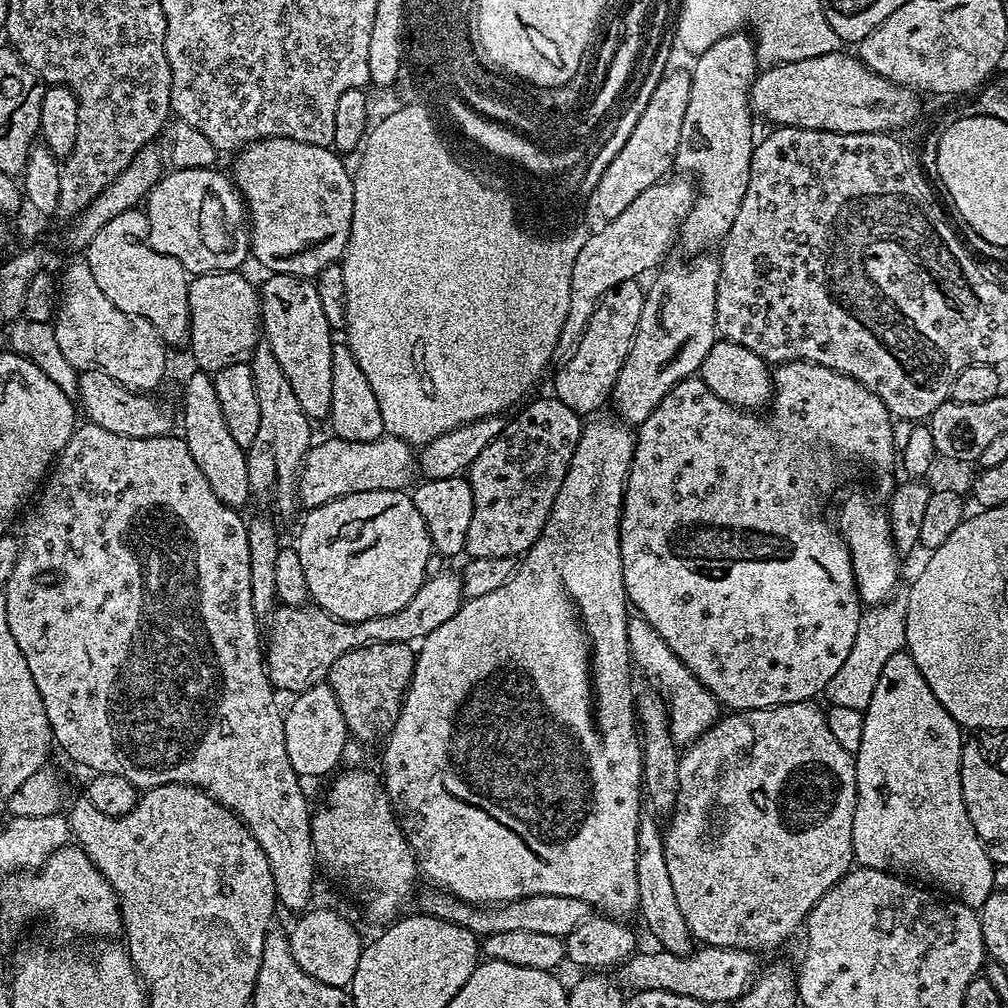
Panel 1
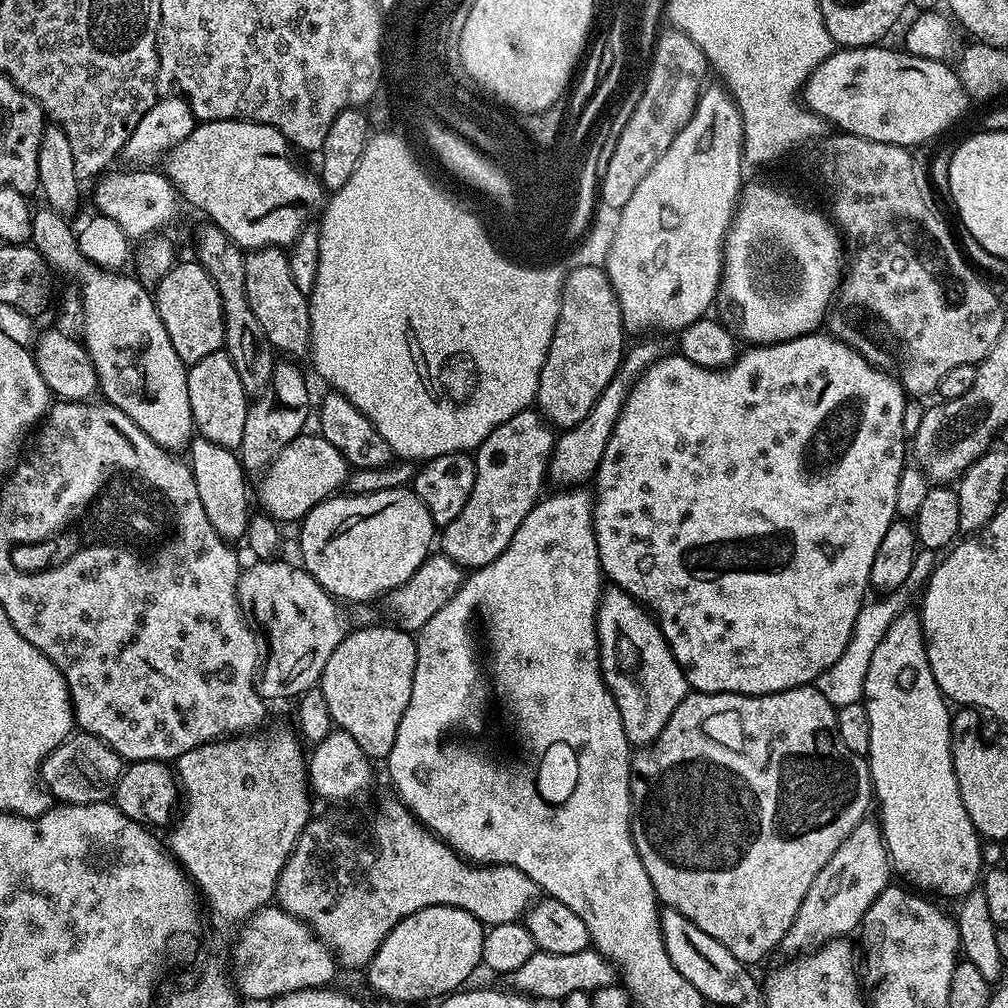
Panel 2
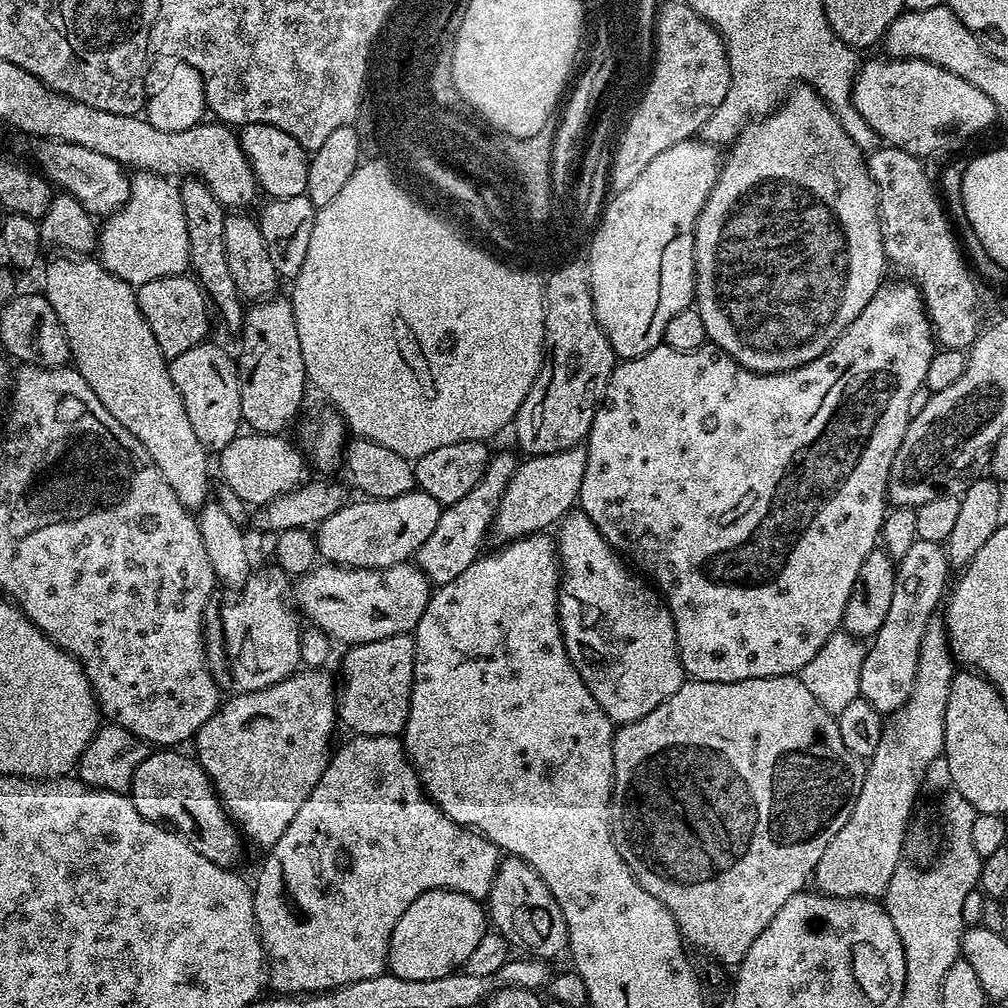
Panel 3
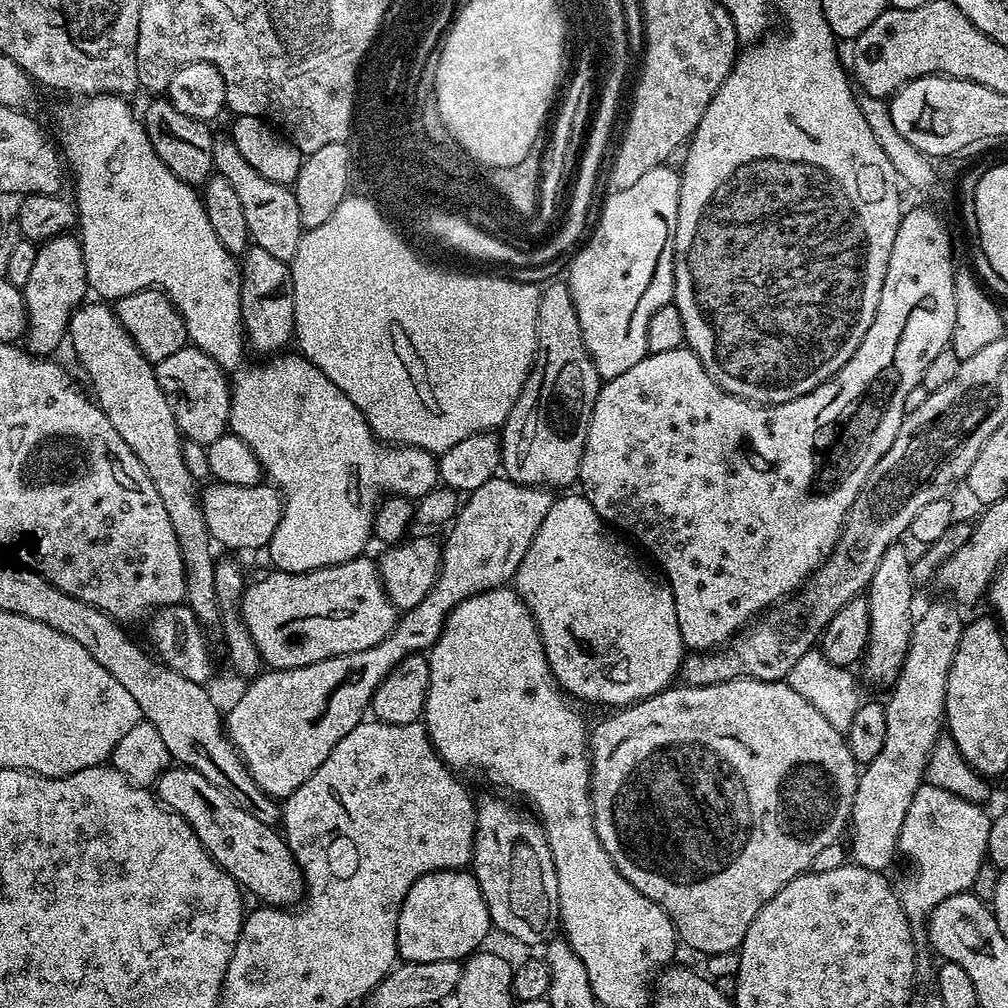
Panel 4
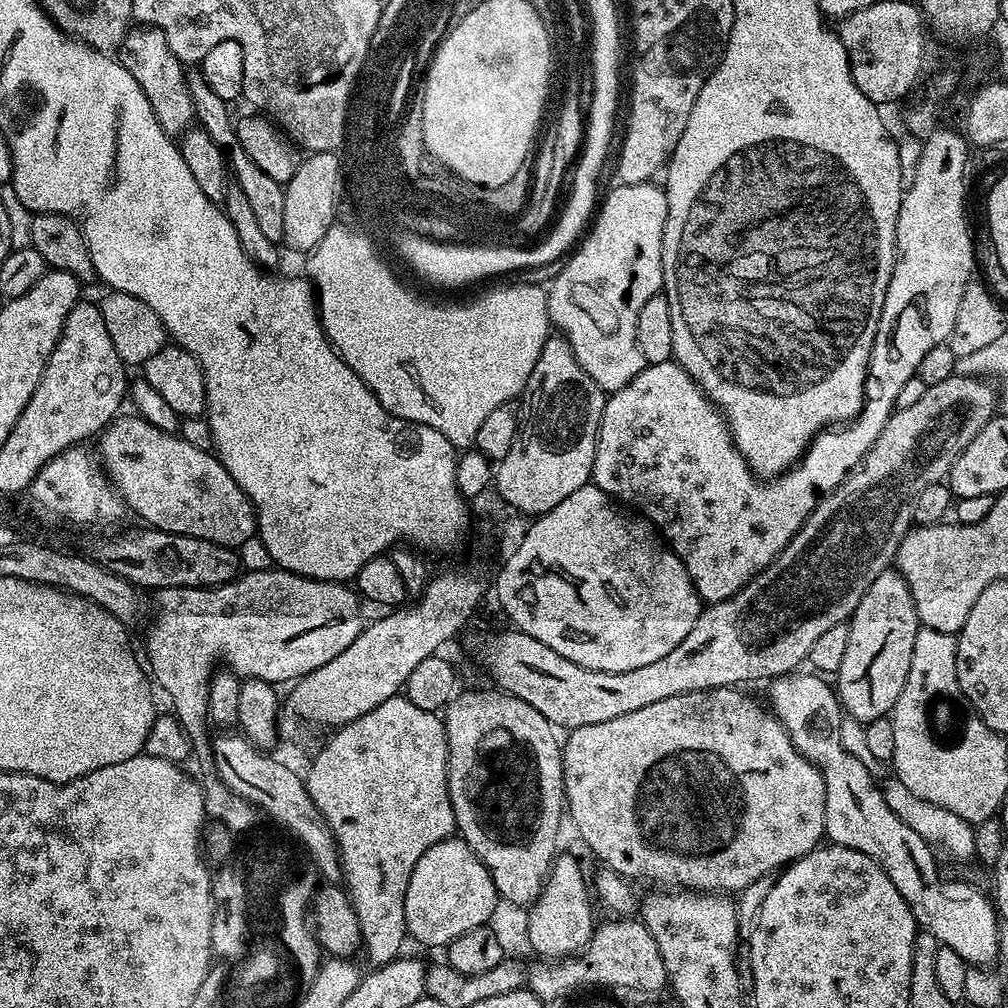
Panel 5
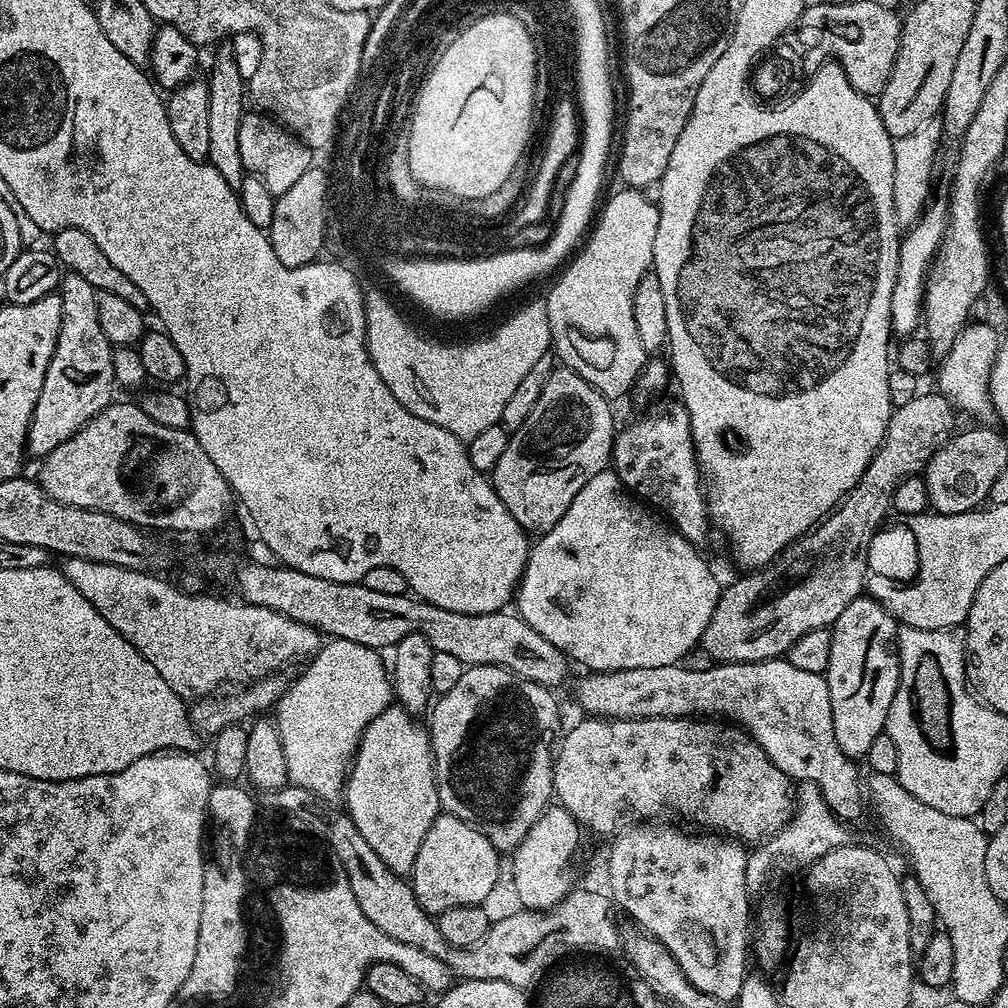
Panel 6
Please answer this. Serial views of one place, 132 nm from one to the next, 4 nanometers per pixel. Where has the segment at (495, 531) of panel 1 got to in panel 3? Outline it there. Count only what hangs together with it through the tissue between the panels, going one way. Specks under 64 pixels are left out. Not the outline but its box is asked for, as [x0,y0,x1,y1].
[414,452,518,586]

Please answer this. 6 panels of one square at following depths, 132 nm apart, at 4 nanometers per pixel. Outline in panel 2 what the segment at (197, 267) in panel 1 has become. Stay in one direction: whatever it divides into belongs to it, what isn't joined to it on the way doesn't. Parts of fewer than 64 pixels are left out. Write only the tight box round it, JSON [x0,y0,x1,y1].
[95,170,182,242]

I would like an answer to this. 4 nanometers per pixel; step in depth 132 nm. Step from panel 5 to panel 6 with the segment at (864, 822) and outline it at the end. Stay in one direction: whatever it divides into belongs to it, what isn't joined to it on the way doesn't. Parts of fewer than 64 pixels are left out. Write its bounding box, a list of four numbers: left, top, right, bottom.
[576,658,866,822]

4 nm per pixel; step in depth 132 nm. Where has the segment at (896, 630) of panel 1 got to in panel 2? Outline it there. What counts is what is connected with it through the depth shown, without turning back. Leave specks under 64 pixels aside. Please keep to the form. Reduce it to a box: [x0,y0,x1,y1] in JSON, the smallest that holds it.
[814,550,930,708]

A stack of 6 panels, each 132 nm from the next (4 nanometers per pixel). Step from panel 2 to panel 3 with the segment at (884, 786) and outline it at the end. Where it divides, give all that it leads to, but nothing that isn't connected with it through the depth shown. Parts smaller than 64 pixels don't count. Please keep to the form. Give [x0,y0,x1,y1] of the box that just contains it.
[860,540,950,714]

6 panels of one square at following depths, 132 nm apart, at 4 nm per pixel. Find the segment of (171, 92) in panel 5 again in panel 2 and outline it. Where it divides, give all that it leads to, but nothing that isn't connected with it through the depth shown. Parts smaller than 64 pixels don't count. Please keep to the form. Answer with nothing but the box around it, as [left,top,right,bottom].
[196,222,274,398]

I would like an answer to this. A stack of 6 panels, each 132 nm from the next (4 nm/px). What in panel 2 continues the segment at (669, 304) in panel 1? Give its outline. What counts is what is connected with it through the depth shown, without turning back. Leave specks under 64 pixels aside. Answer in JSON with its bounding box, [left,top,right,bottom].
[548,338,662,490]

